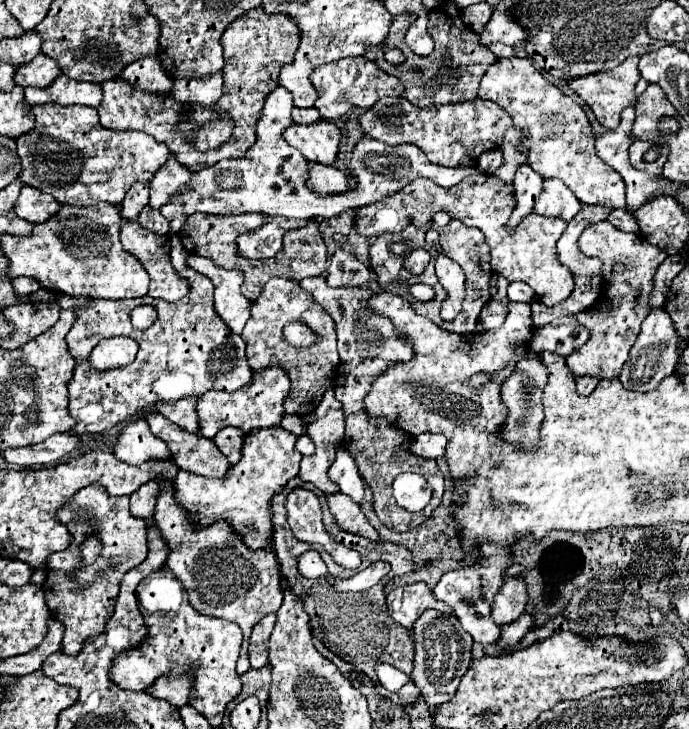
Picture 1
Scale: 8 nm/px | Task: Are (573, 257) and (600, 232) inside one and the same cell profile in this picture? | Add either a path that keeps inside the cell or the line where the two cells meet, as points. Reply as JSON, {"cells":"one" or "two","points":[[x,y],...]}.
{"cells":"two","points":[[593,225],[586,227],[581,232],[577,244],[584,255],[599,259],[602,262],[601,295],[597,303]]}

